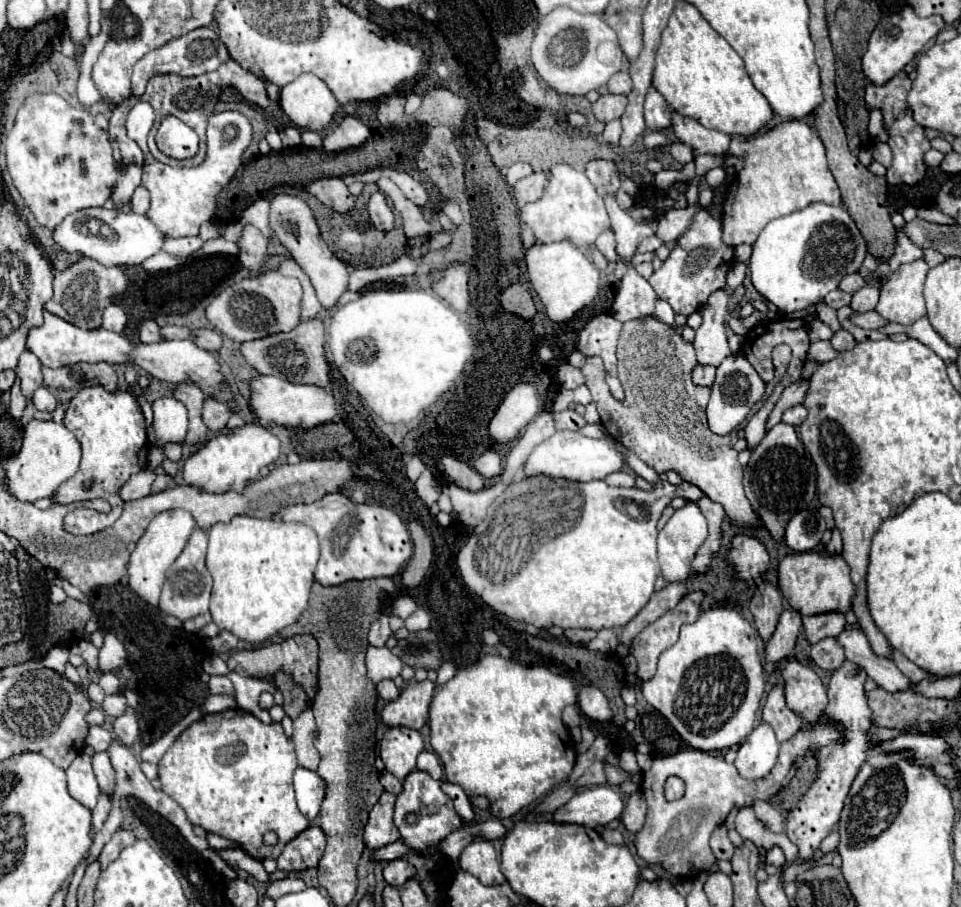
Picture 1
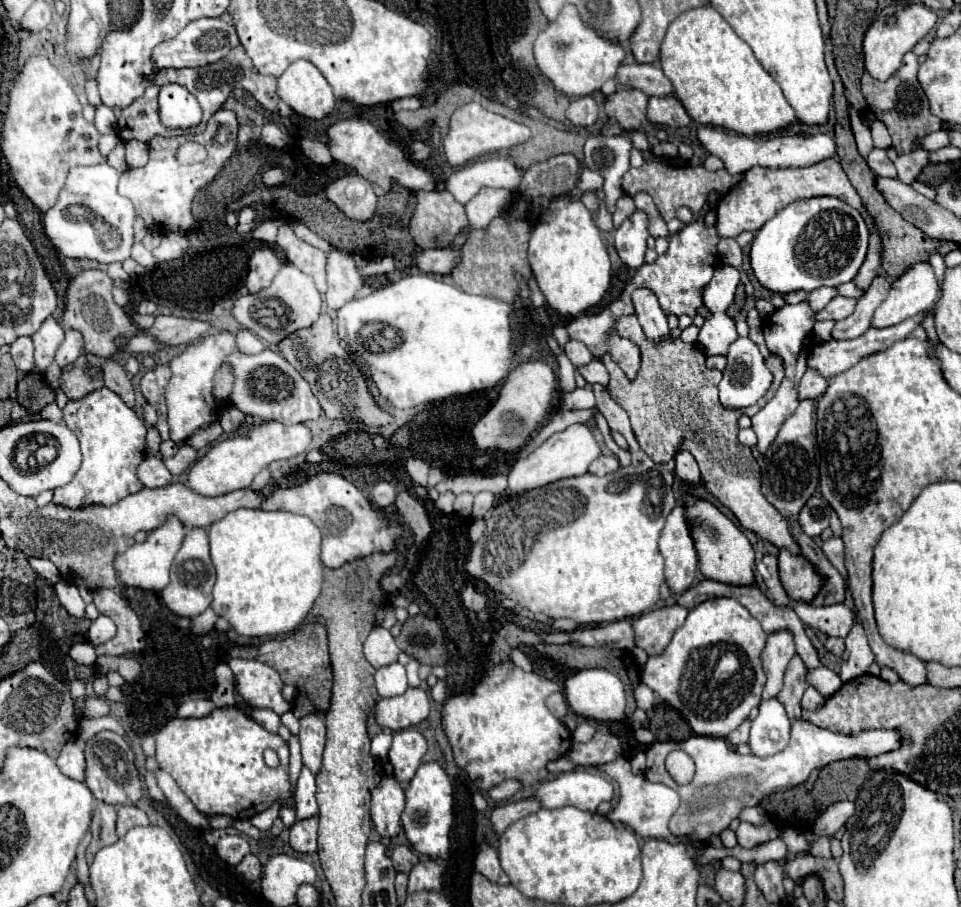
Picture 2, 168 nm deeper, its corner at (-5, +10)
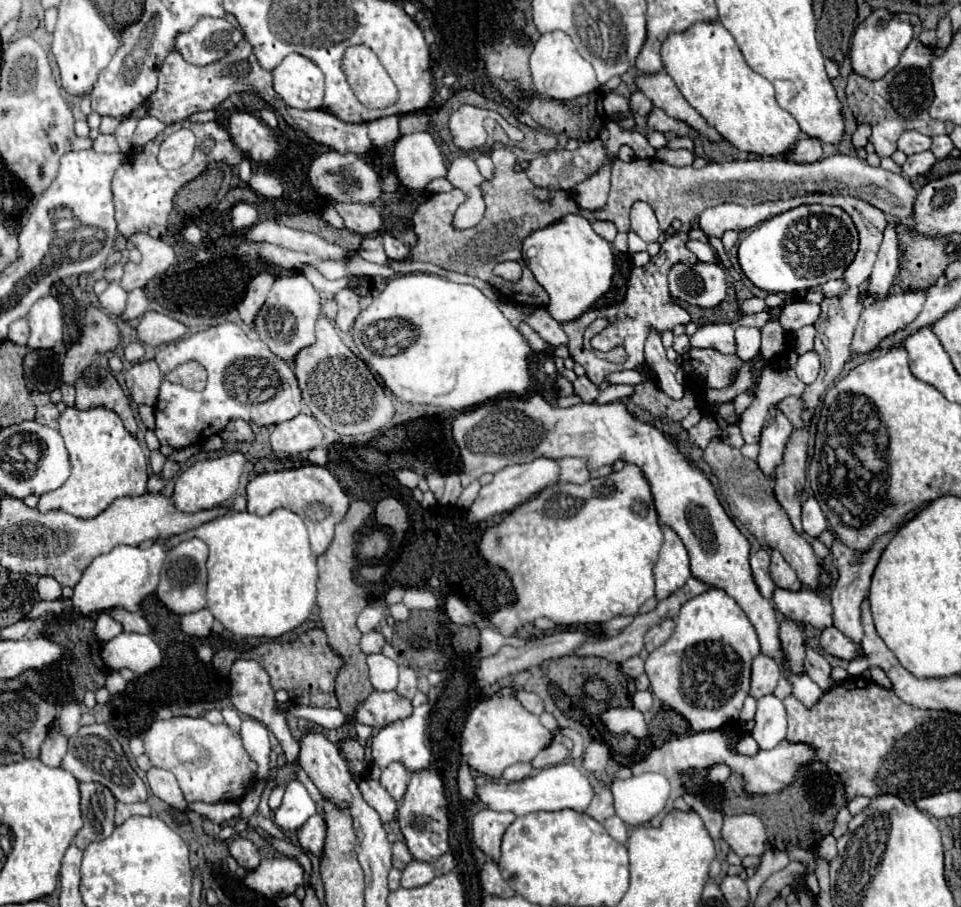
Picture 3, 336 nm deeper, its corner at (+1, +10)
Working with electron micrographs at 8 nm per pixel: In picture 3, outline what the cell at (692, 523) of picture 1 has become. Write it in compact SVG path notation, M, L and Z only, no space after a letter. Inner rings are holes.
M663 526L663 534L665 534L665 542L659 550L659 560L655 564L655 596L657 596L657 600L671 596L691 576L689 556L687 556L687 550L685 550L681 538L669 526Z

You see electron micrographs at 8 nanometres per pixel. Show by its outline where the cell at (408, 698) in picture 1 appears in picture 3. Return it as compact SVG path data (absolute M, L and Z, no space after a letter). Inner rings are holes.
M373 692L363 704L359 704L355 720L379 730L385 728L387 724L393 724L395 720L411 716L411 712L413 712L411 700L399 696L397 692Z

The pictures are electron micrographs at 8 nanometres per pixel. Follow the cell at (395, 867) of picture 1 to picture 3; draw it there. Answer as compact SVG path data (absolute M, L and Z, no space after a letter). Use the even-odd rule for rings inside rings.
M395 842L393 844L393 866L399 868L399 870L403 870L411 860L413 860L413 856L409 854L405 842Z

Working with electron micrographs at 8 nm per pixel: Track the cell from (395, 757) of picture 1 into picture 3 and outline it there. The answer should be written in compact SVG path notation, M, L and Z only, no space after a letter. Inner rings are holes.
M395 762L395 764L389 764L389 766L383 770L379 782L381 782L381 784L387 788L387 792L399 802L399 800L403 798L403 794L405 794L407 784L409 784L409 772L407 772L407 768L403 768L403 764Z

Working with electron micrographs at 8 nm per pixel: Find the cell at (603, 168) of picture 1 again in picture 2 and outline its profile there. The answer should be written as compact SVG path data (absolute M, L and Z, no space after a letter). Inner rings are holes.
M589 136L585 142L585 166L601 172L605 176L605 200L609 212L615 210L617 198L623 196L621 192L621 176L629 170L629 152L631 140L625 136Z

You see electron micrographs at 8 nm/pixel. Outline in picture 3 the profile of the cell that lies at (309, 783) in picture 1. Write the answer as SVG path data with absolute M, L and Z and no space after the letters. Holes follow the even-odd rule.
M299 780L287 784L281 808L275 812L275 824L283 830L299 830L313 814L317 814L315 802L311 800L307 788Z

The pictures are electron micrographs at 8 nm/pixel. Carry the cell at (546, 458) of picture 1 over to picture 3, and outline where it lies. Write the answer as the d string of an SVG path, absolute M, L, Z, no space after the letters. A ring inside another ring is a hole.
M535 458L531 462L523 462L523 464L513 464L507 466L499 472L495 472L495 478L491 484L483 486L477 500L473 502L473 506L467 512L467 520L471 524L481 524L485 520L489 520L495 514L503 514L503 512L511 512L515 506L527 502L533 494L541 492L543 488L555 484L559 480L559 462L551 460L551 458Z

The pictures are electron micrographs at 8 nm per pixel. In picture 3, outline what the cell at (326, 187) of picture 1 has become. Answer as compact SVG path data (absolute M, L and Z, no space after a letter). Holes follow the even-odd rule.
M335 202L335 210L345 220L345 226L353 232L371 234L371 232L377 232L381 226L381 214L373 204L361 204L361 202L341 204L341 202Z

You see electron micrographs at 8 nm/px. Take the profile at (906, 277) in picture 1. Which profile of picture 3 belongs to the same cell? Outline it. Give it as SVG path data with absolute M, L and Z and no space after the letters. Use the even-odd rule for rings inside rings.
M925 290L891 292L881 300L869 304L859 318L851 352L869 354L877 348L879 340L907 326L921 312L925 302Z

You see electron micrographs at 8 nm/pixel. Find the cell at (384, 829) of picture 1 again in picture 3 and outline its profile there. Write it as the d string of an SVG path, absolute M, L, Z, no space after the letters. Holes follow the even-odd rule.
M363 778L359 782L359 790L365 802L381 816L381 822L387 826L395 818L395 812L397 812L397 802L391 798L391 794L381 786L381 782L371 778Z

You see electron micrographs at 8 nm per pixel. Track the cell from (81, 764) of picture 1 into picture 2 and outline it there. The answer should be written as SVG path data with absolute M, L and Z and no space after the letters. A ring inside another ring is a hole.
M73 738L69 742L65 742L59 758L57 758L57 766L59 770L73 778L73 780L85 780L85 756L83 756L83 748L85 742L81 738Z

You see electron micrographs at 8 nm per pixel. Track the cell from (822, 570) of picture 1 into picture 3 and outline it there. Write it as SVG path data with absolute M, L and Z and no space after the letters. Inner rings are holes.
M771 552L771 578L773 582L783 588L783 590L791 590L791 592L797 592L801 590L801 582L797 580L793 568L783 560L783 556L779 552Z

